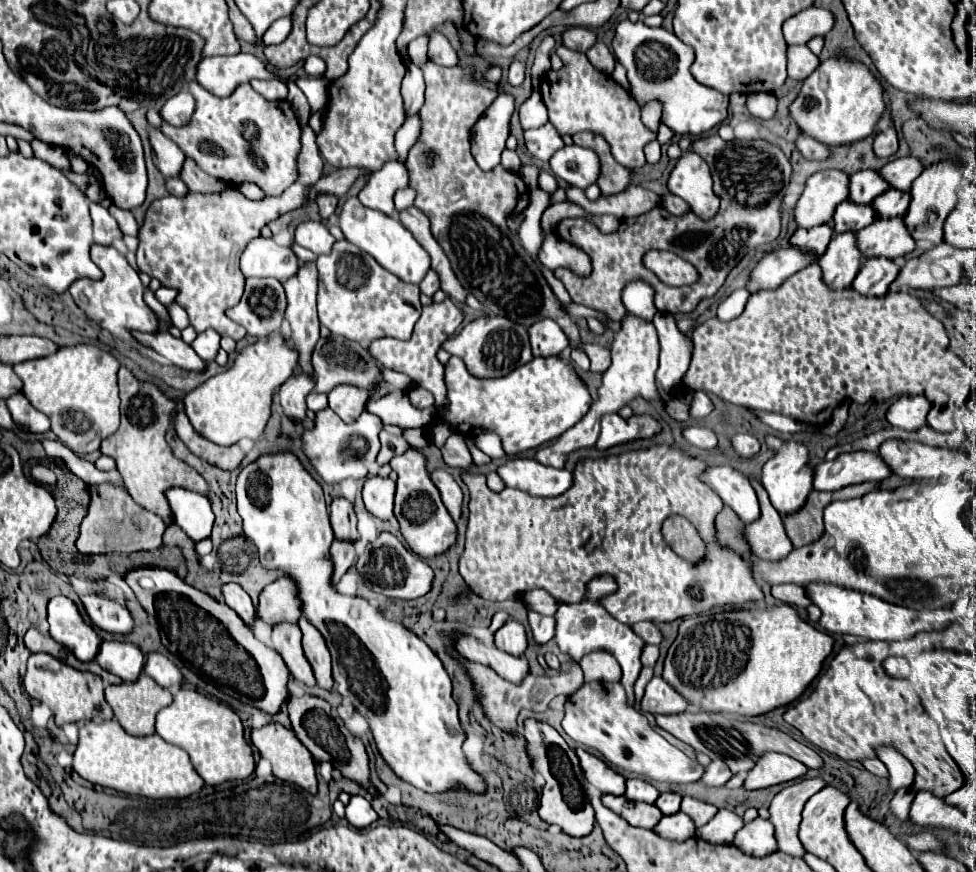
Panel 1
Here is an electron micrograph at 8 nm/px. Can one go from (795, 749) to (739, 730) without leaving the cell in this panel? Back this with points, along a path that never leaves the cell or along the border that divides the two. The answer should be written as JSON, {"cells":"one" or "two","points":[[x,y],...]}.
{"cells":"one","points":[[753,733]]}

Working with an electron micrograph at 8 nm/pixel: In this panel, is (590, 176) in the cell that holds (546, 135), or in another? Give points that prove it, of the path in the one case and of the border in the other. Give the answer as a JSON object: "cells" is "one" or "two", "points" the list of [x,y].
{"cells":"two","points":[[549,162],[550,159],[560,149],[563,149],[565,146]]}

